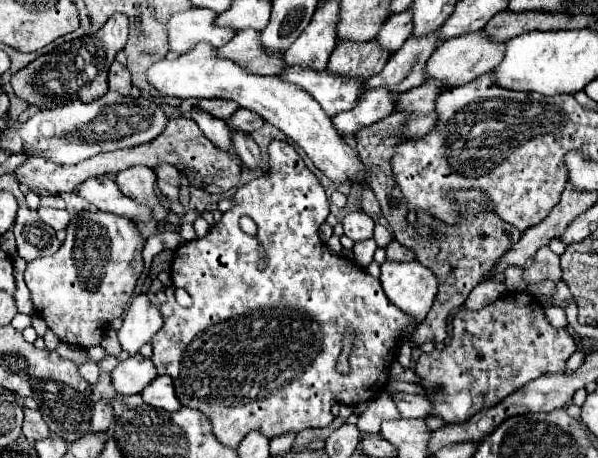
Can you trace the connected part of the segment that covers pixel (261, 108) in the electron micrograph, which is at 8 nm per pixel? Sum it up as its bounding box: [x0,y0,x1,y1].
[147,44,367,184]

